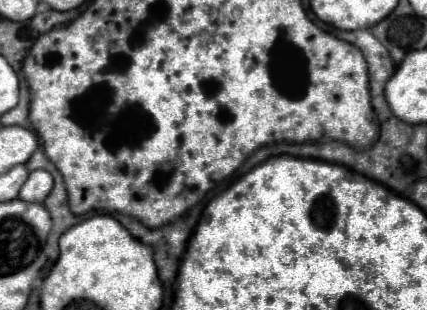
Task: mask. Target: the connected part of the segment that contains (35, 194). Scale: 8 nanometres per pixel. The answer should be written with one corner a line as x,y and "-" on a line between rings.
36,169
36,171
30,171
18,197
22,201
42,203
46,199
46,195
50,193
50,189
52,189
52,175
44,169

